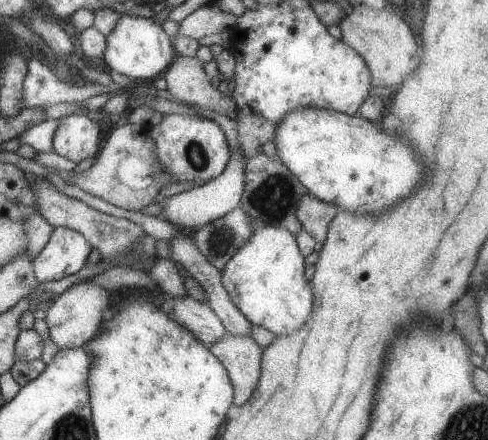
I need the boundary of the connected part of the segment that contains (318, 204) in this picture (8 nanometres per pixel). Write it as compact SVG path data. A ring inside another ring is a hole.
M312 194L305 195L300 202L297 218L302 230L307 231L313 238L324 243L328 235L328 228L337 214L337 206Z

